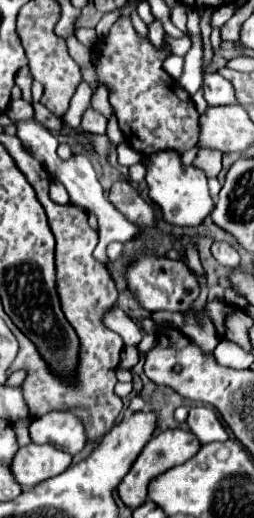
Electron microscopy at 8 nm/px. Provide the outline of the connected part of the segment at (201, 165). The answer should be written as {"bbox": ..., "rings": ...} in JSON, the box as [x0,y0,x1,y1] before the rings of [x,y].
{"bbox":[194,149,222,177],"rings":[[[200,149],[194,165],[198,169],[202,169],[206,173],[206,177],[216,177],[222,169],[222,153],[218,149]]]}

